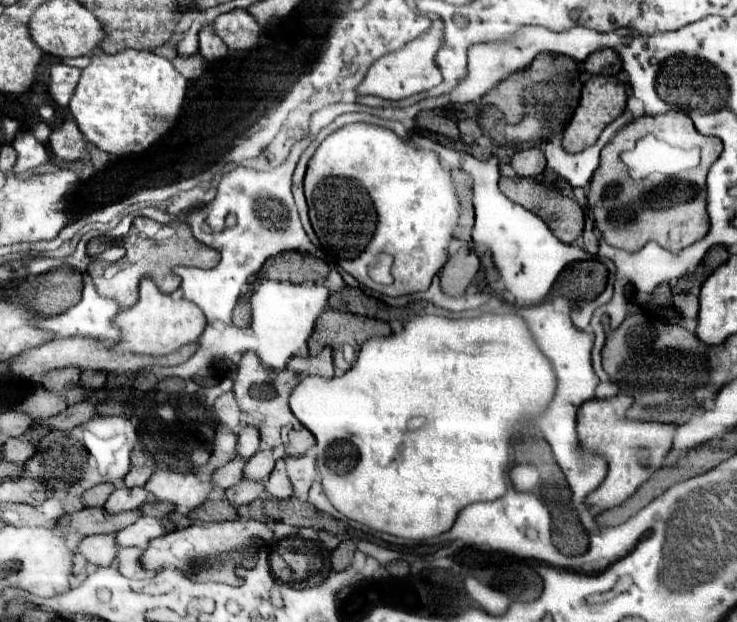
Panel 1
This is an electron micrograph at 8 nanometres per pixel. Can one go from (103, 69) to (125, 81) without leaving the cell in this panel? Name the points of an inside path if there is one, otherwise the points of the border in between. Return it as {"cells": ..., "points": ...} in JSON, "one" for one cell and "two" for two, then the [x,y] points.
{"cells":"one","points":[[126,83]]}

